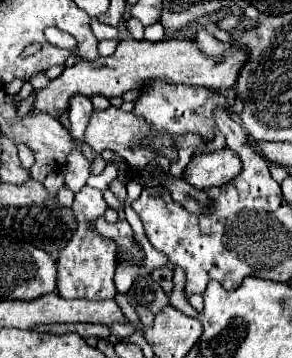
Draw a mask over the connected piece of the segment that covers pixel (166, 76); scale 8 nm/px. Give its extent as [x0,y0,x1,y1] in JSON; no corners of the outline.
[30,38,246,120]

